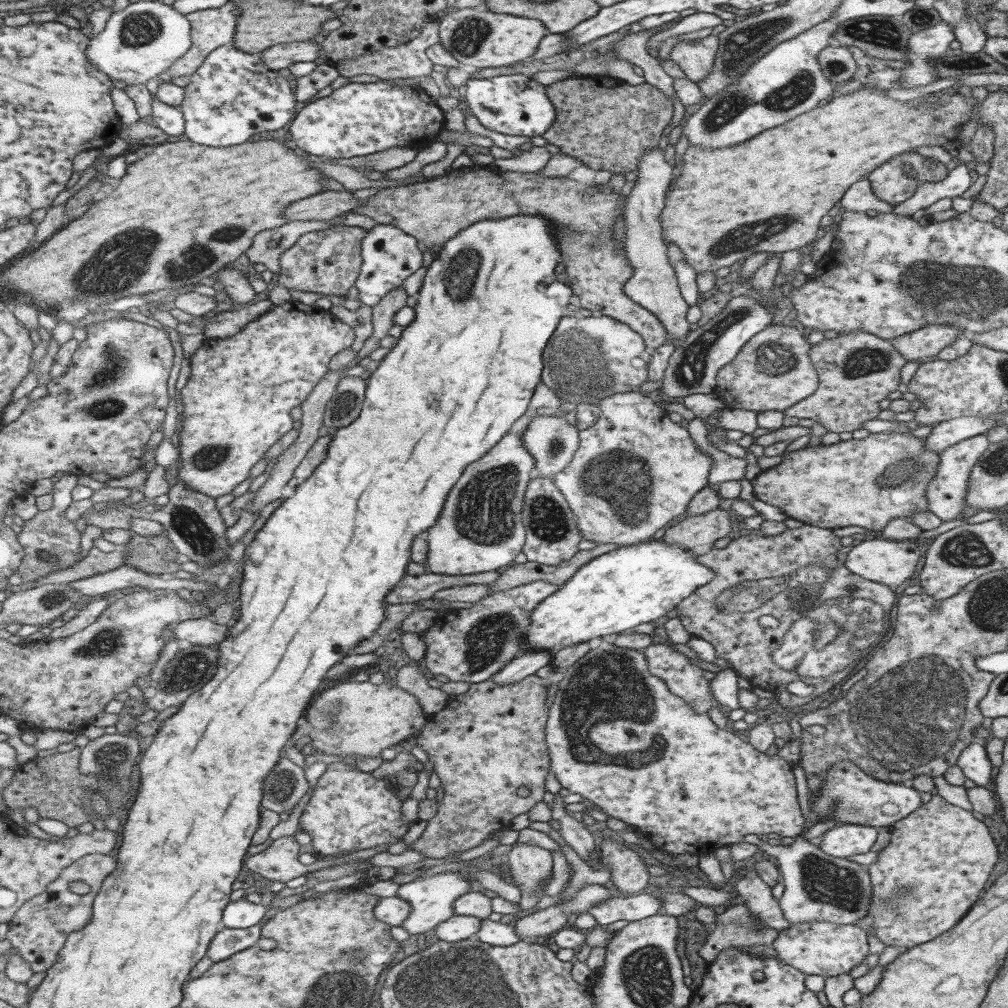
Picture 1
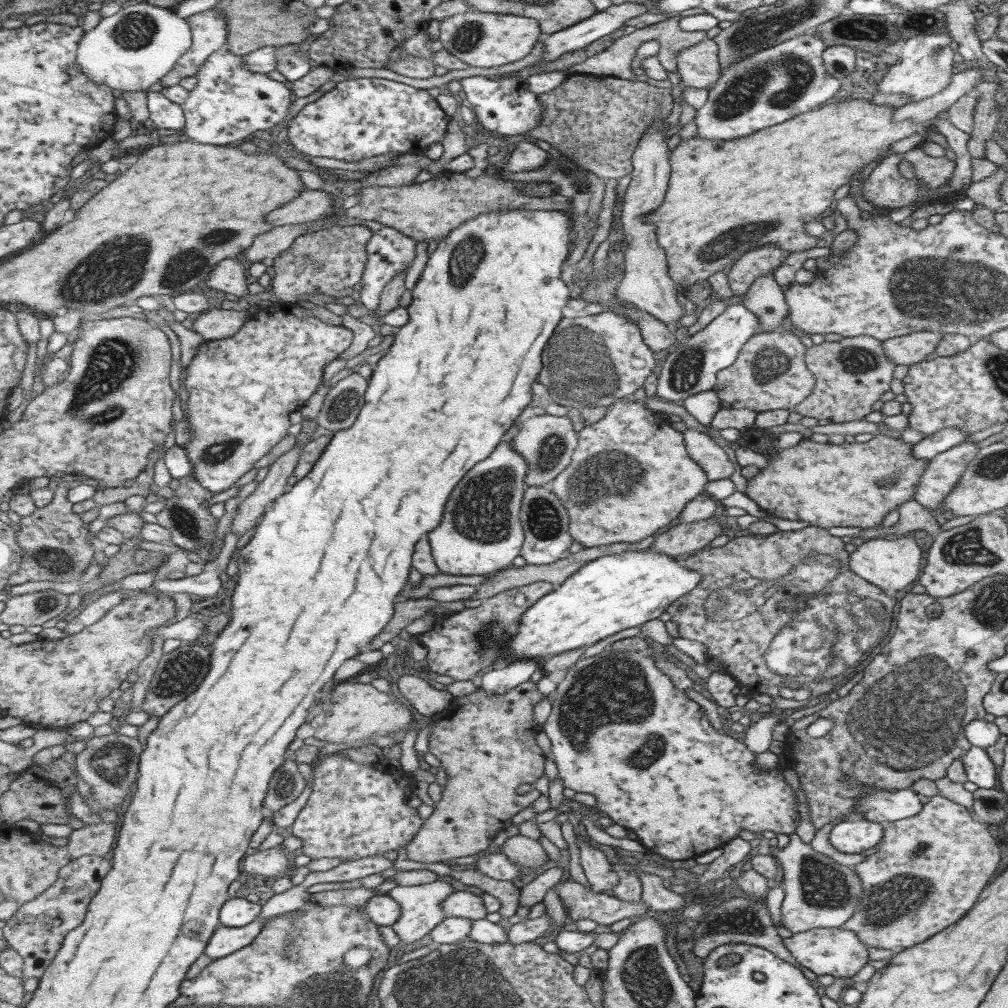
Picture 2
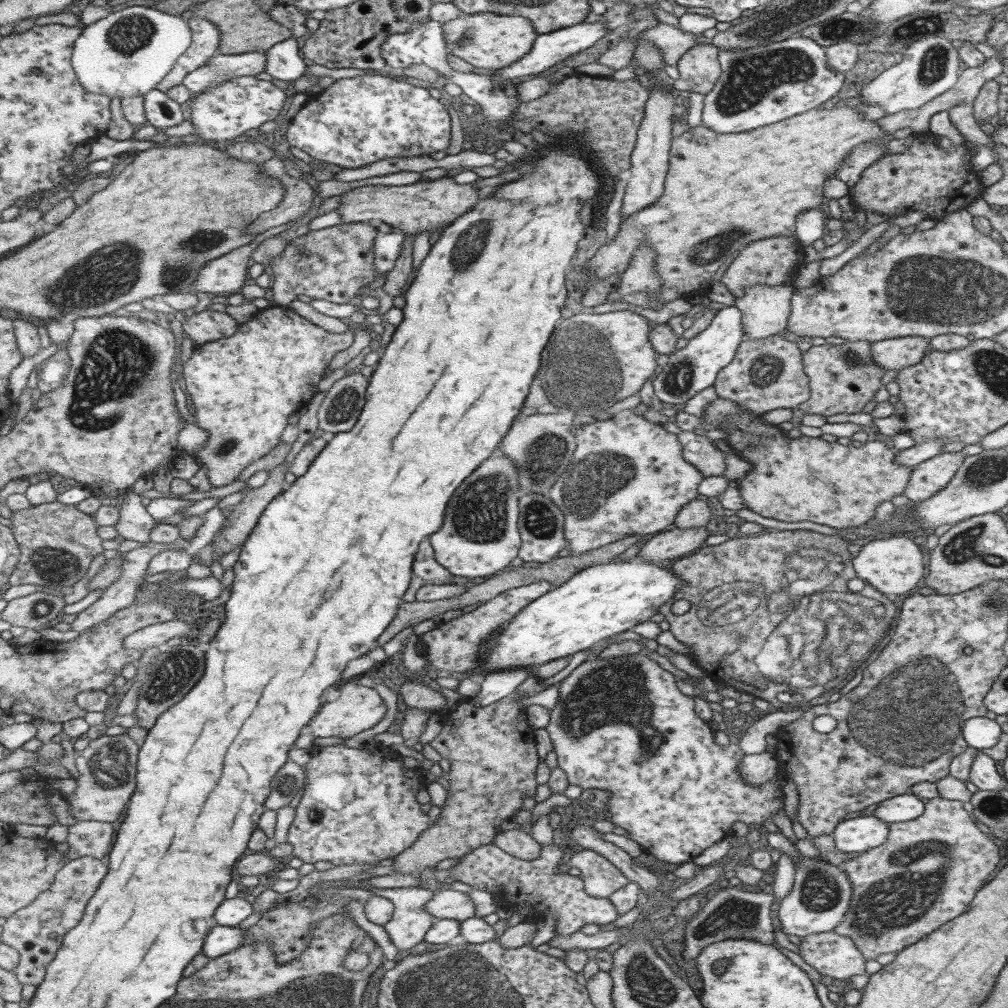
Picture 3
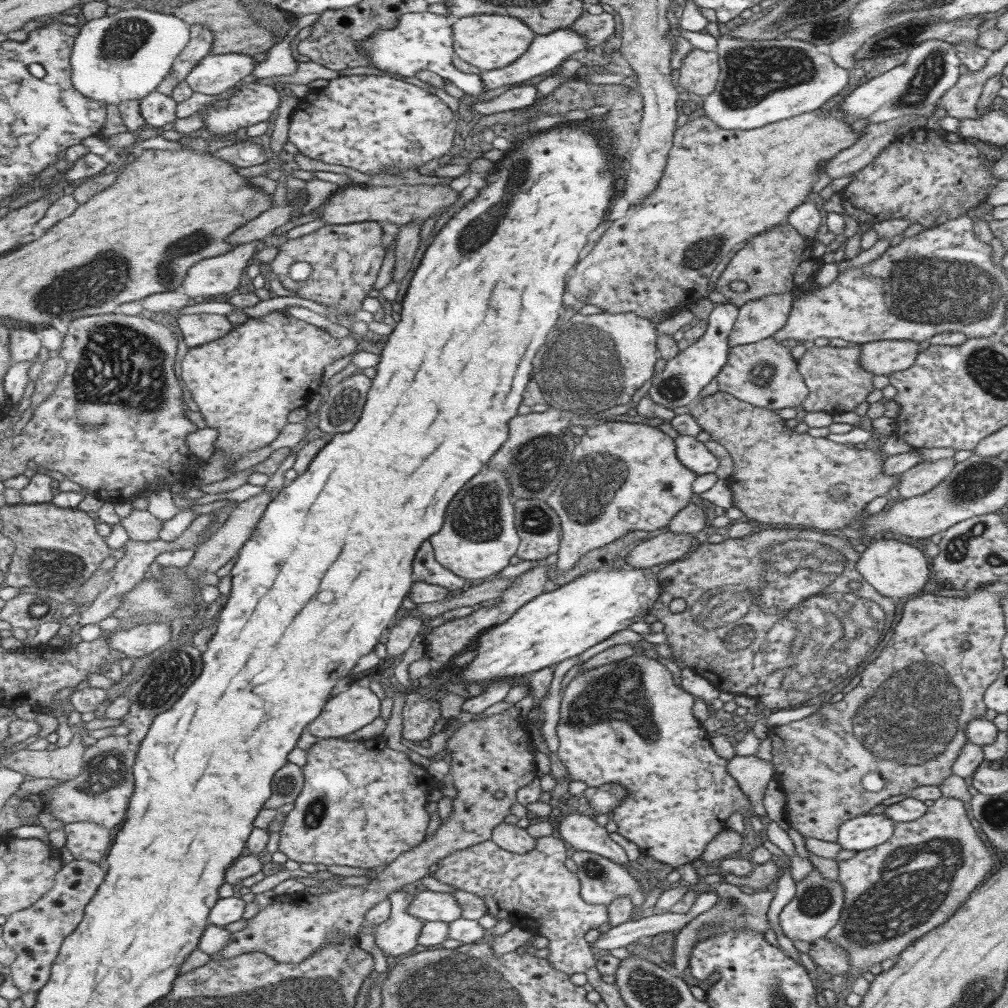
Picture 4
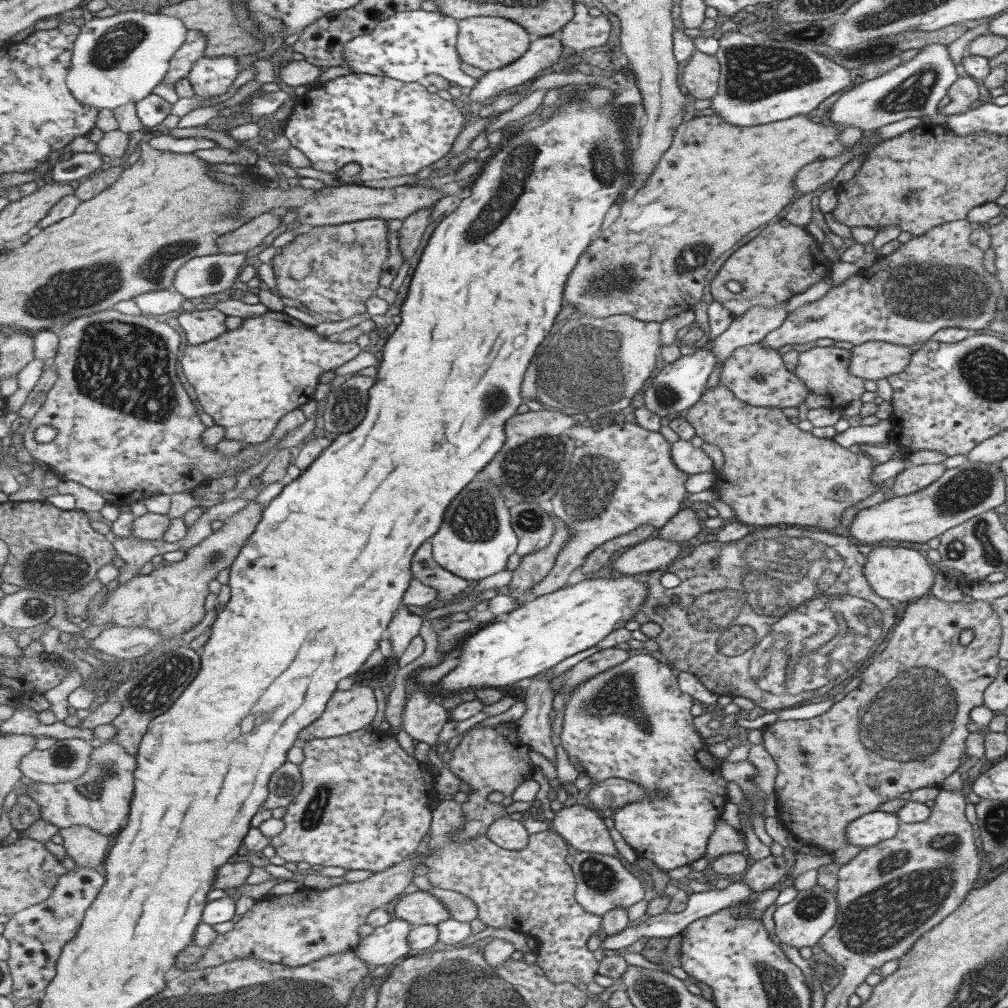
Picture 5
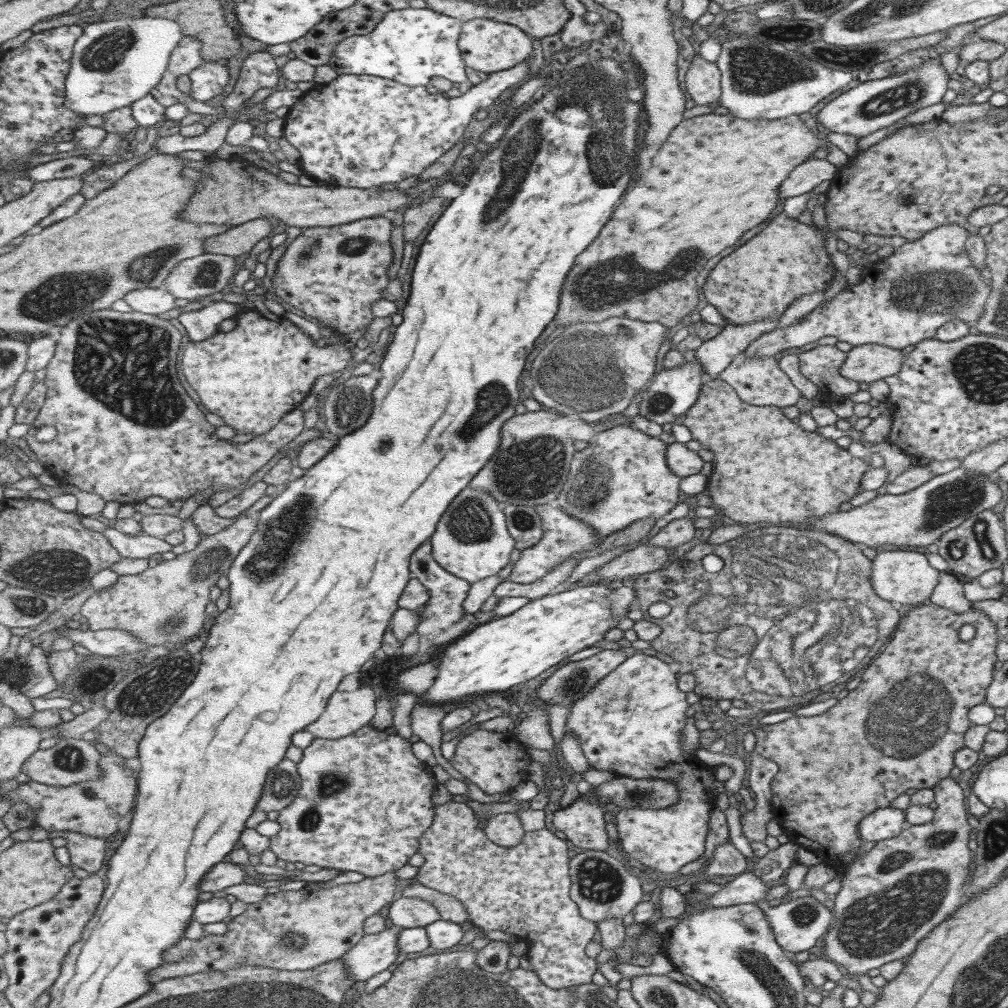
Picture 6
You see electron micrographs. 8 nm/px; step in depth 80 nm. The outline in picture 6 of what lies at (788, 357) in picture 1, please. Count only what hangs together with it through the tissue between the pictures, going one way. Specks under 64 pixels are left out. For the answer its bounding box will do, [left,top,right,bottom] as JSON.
[718,352,801,407]

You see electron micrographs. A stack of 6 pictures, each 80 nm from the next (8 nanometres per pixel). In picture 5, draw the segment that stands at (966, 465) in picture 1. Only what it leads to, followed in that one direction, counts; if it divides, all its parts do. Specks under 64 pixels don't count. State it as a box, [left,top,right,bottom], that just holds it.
[891,464,943,496]

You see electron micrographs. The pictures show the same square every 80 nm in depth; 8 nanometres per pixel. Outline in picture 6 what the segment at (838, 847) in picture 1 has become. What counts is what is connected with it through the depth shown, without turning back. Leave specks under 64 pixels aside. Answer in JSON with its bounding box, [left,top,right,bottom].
[857,806,906,842]

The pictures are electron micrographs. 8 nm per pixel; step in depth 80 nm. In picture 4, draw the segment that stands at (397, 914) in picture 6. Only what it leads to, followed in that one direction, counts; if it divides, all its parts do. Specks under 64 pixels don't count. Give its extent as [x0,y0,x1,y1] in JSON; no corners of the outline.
[410,891,461,923]

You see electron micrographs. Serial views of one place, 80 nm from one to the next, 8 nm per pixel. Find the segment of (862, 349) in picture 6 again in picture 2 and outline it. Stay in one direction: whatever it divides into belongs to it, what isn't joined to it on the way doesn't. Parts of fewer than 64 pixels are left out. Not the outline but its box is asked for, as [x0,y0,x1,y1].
[880,330,943,366]

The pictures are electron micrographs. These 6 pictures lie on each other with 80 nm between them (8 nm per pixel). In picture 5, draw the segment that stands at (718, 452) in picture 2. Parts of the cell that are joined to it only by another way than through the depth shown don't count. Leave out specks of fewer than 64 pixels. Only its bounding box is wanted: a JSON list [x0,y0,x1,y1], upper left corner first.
[670,439,712,474]

